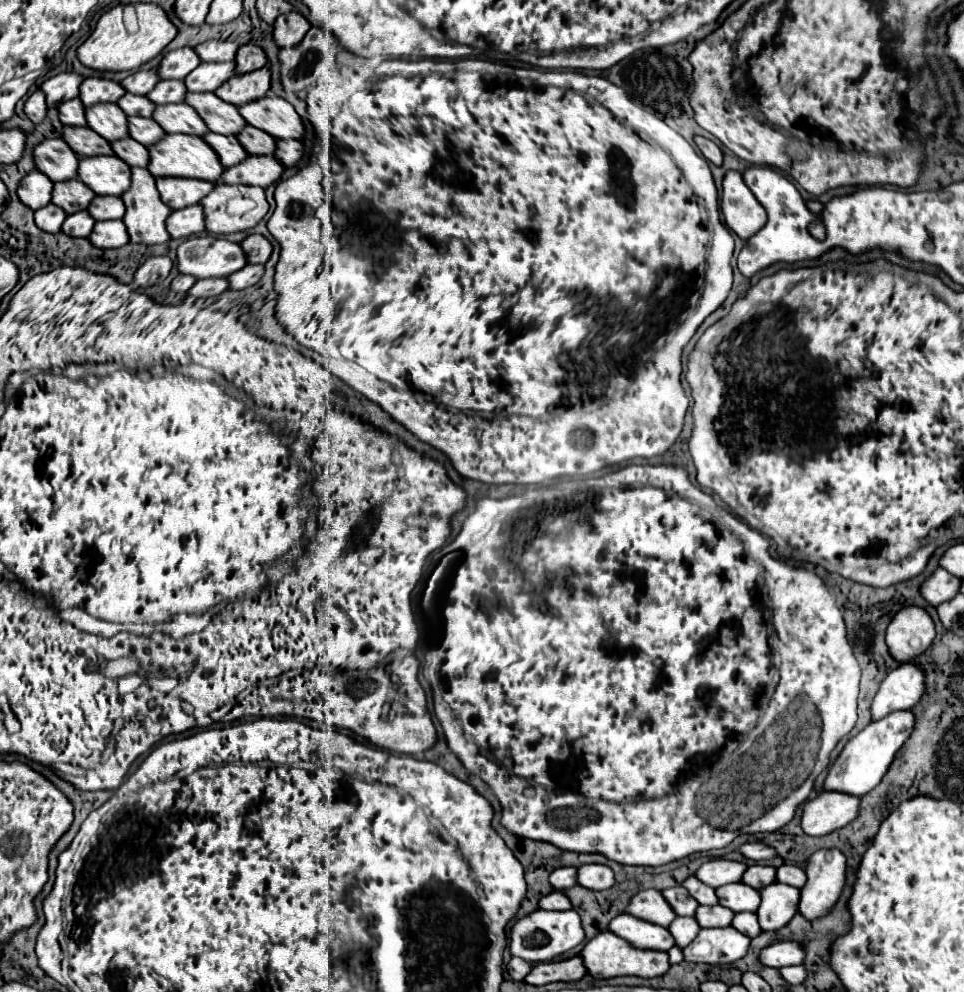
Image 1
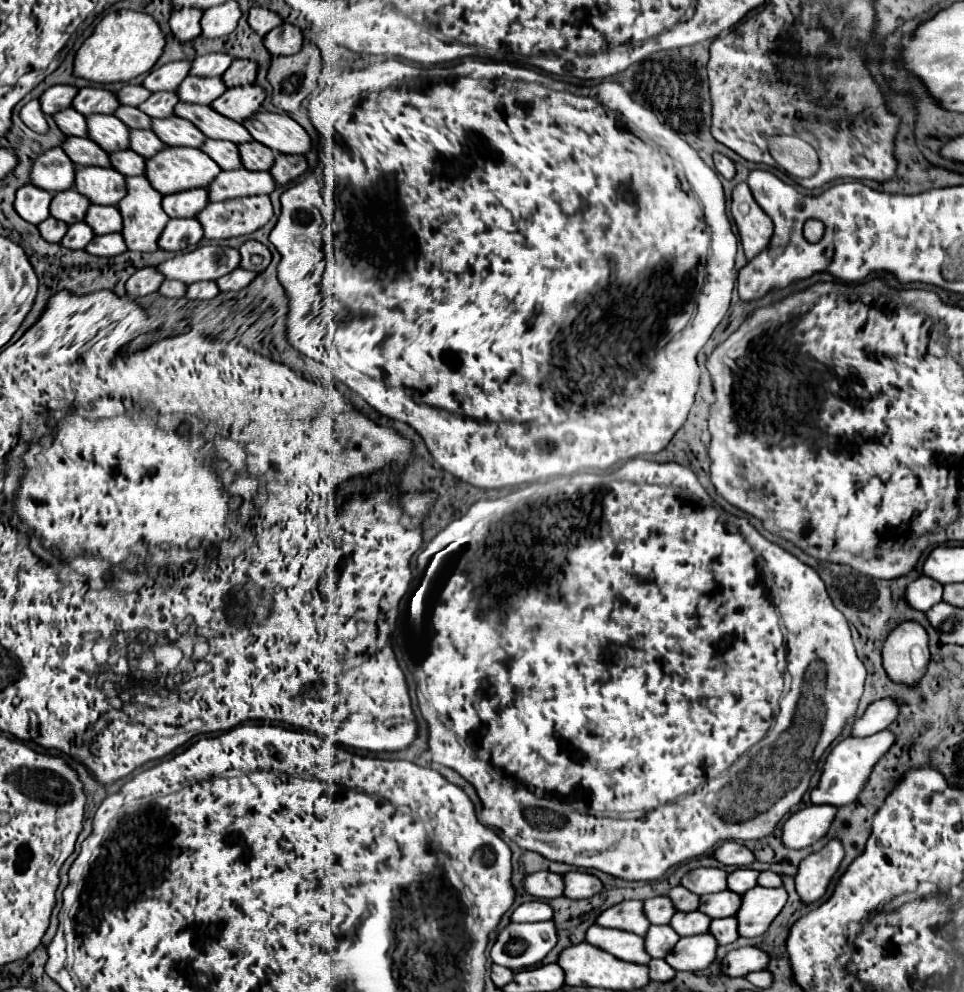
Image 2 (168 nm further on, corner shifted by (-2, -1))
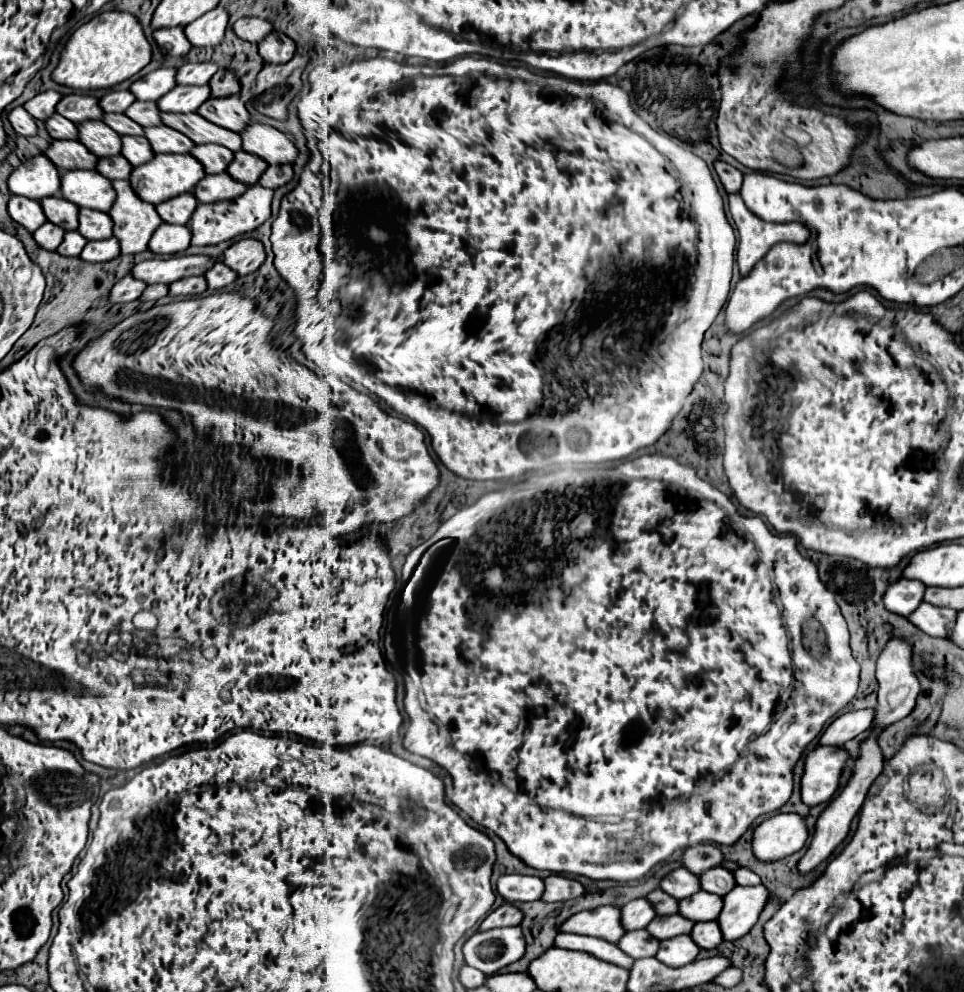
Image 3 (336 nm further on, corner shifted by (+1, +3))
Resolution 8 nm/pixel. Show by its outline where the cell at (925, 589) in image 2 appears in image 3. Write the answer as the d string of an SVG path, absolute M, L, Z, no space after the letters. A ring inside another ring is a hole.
M898 579L896 583L892 583L882 601L884 601L884 607L890 611L890 613L898 613L902 617L906 617L908 613L912 613L920 603L922 603L922 597L924 597L924 585L920 581L910 581L910 579Z

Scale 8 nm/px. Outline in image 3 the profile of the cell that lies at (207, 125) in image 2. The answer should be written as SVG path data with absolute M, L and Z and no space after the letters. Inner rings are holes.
M160 113L160 119L162 119L162 125L166 125L178 133L184 133L196 145L214 143L214 145L222 145L234 153L242 149L242 141L240 141L238 133L232 133L218 125L212 125L210 121L204 121L204 117L200 117L198 113L186 113L186 115Z

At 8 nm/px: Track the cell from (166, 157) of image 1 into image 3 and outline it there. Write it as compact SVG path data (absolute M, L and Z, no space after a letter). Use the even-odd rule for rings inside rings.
M156 155L152 161L134 167L130 175L130 185L142 197L142 201L150 205L158 205L166 199L172 199L176 195L182 195L186 191L192 191L194 185L204 177L202 165L192 155Z

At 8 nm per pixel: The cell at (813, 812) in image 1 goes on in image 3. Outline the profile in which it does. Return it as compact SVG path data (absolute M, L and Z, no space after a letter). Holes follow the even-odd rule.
M778 813L764 819L752 835L752 855L762 863L780 861L804 847L808 827L796 813Z

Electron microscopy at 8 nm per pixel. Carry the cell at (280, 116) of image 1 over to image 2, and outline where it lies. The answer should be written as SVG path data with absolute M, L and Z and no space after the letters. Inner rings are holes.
M255 113L243 121L251 137L279 153L307 153L311 139L307 131L287 113Z

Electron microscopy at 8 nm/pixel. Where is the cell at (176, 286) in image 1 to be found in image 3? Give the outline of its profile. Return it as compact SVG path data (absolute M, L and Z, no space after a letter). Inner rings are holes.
M148 285L148 289L142 293L140 301L156 301L160 297L168 295L168 287L166 285Z

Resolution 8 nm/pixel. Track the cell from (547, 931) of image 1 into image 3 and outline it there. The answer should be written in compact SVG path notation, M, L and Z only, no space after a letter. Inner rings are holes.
M502 927L490 931L476 931L470 939L466 939L462 953L466 965L480 969L482 973L494 975L506 965L518 961L524 955L524 937L522 929Z

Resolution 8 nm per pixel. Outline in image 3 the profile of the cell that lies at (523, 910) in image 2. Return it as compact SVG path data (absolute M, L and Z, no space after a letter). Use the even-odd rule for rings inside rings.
M502 903L498 909L494 909L482 923L480 929L488 931L488 929L496 929L496 927L514 927L522 921L522 911L518 913L518 909L510 903Z

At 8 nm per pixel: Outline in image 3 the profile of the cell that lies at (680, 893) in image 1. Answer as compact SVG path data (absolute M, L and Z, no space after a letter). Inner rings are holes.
M634 899L620 909L620 921L626 931L646 929L646 925L656 917L654 907L646 899Z

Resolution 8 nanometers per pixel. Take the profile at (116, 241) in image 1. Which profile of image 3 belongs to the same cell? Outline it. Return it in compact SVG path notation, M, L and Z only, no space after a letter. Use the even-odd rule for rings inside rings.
M102 239L102 241L88 241L80 257L88 263L106 263L112 261L114 257L120 255L120 245L118 239Z

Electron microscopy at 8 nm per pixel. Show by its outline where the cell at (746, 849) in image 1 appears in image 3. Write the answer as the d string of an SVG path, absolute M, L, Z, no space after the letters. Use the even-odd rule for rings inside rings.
M694 845L694 847L688 847L688 849L684 849L684 853L682 853L682 857L680 857L680 863L682 863L682 867L684 869L690 869L690 873L702 873L702 871L706 871L706 869L710 869L710 867L718 867L718 865L722 865L722 861L724 861L724 857L722 857L722 853L714 847L714 845Z

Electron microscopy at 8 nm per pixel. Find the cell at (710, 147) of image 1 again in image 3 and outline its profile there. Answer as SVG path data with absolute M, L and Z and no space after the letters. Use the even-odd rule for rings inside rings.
M716 161L714 163L714 169L720 177L720 183L724 185L724 191L730 195L730 193L740 193L740 187L742 187L742 173L738 169L734 169L732 165L728 163L722 163L722 161Z

